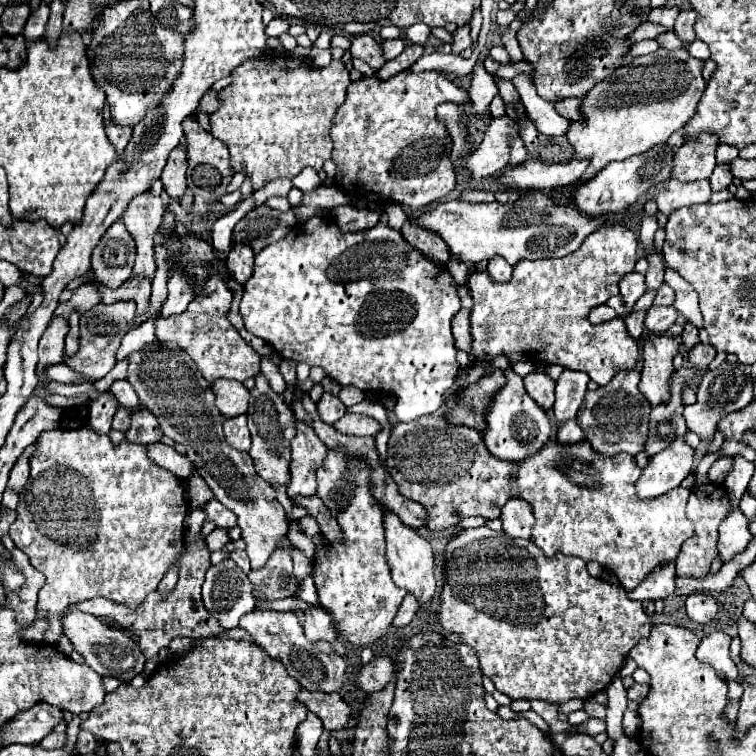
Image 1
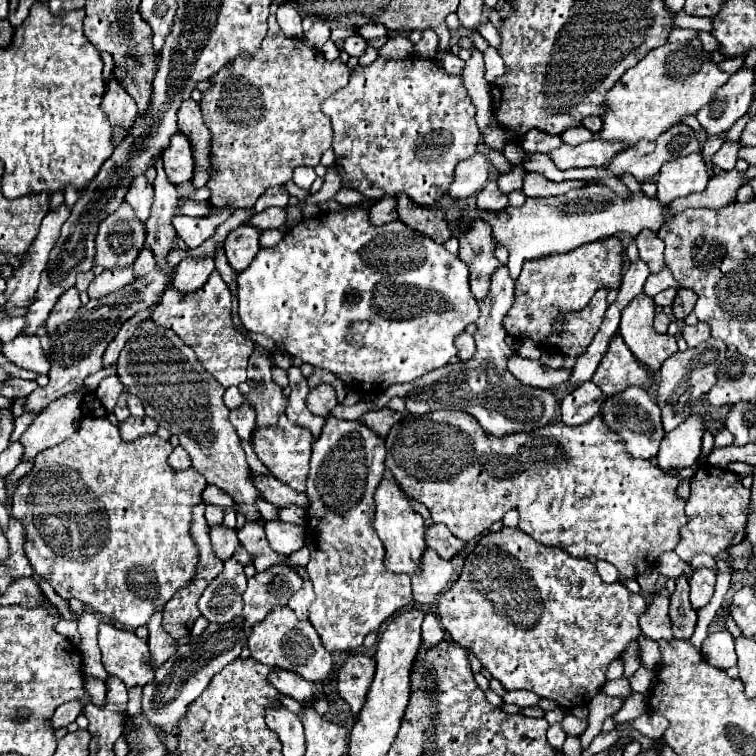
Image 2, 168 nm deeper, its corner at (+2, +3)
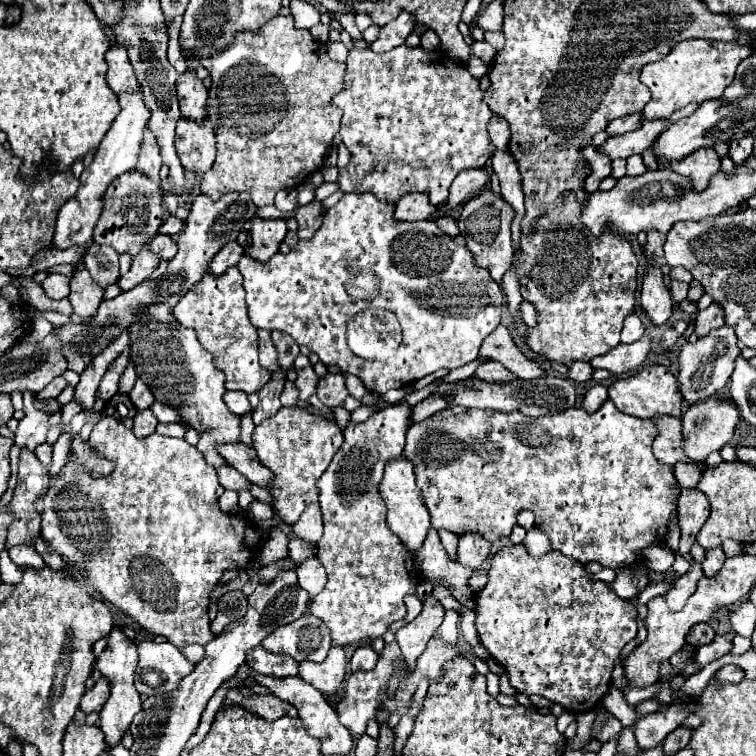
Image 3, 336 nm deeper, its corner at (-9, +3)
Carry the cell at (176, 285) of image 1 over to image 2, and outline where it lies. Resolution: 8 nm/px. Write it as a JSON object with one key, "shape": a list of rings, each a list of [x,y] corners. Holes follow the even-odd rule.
{"shape":[[[186,258],[180,262],[172,286],[180,292],[194,292],[200,286],[204,286],[204,282],[214,270],[216,270],[214,258]]]}

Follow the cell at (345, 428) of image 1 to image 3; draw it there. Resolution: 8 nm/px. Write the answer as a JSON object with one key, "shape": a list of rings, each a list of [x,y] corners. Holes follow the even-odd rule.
{"shape":[[[441,394],[429,396],[429,398],[425,398],[423,402],[419,402],[419,404],[415,404],[411,408],[411,422],[421,422],[421,420],[433,416],[435,412],[439,412],[443,408],[447,408],[447,402],[445,402],[445,398]]]}

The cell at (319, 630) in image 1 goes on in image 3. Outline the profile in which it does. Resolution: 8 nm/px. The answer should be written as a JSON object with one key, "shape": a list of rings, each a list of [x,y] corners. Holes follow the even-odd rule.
{"shape":[[[315,556],[301,562],[301,566],[297,568],[297,574],[299,574],[299,586],[303,590],[307,590],[309,598],[317,596],[327,584],[325,568],[323,568],[323,564],[319,564],[319,560]]]}

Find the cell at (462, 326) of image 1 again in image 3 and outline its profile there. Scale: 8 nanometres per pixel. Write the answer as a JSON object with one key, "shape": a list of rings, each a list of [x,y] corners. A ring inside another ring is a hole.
{"shape":[[[483,360],[479,364],[479,368],[475,370],[475,376],[485,382],[507,382],[507,380],[515,378],[507,368],[503,368],[503,364],[499,364],[495,360]]]}

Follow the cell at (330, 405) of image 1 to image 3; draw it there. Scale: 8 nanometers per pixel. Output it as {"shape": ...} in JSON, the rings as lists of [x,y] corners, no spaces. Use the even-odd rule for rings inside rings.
{"shape":[[[341,374],[323,376],[317,384],[317,396],[329,408],[341,406],[345,402],[345,398],[349,396],[349,392],[345,388],[345,378]]]}

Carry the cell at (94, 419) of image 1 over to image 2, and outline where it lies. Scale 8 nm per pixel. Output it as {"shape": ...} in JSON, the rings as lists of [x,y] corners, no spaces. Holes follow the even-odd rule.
{"shape":[[[114,374],[114,376],[108,376],[108,378],[104,378],[100,382],[100,386],[96,390],[96,396],[104,404],[104,408],[108,412],[112,412],[114,410],[114,404],[116,404],[116,400],[118,400],[118,396],[120,396],[122,390],[124,390],[124,386],[120,384],[120,378]]]}

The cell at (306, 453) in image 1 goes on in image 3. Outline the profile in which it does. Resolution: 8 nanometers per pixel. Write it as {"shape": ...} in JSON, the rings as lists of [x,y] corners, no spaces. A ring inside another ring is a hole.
{"shape":[[[303,354],[297,356],[297,360],[295,360],[295,370],[297,370],[297,380],[295,380],[295,384],[297,384],[297,388],[299,388],[299,400],[301,400],[303,404],[309,404],[309,398],[311,398],[311,396],[315,394],[315,390],[317,390],[319,378],[317,378],[317,374],[313,372],[313,366],[311,366],[309,358],[303,356]]]}

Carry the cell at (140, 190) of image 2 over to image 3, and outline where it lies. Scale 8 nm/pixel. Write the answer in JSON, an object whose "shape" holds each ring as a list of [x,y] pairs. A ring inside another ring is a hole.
{"shape":[[[147,132],[143,136],[143,144],[141,144],[141,154],[139,154],[139,162],[135,166],[137,172],[145,174],[147,178],[151,178],[153,182],[161,184],[159,178],[159,168],[161,168],[161,156],[159,156],[159,146],[155,144],[155,136],[151,136],[151,132]]]}

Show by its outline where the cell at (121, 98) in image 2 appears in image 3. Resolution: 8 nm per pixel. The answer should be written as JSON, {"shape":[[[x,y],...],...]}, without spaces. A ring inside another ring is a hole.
{"shape":[[[109,48],[107,52],[107,84],[115,94],[123,94],[123,92],[135,92],[139,88],[135,74],[131,72],[131,64],[127,60],[127,52],[123,52],[123,48]]]}

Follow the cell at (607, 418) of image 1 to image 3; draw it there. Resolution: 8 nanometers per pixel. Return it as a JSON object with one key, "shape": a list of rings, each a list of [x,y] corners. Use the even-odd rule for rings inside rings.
{"shape":[[[655,416],[657,436],[653,440],[653,454],[659,462],[675,466],[675,462],[689,462],[681,450],[681,420],[675,416]]]}

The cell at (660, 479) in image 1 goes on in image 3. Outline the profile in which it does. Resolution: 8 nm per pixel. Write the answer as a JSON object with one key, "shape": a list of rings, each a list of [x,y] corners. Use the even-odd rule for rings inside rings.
{"shape":[[[709,398],[699,404],[693,404],[683,414],[683,452],[691,460],[705,460],[711,452],[721,450],[733,436],[733,430],[739,422],[739,410],[735,408],[733,400]]]}

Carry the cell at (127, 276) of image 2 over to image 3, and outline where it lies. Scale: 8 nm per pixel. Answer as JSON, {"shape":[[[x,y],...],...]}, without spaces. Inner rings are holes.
{"shape":[[[145,248],[139,256],[135,256],[135,260],[131,264],[131,270],[127,272],[127,276],[121,276],[117,280],[117,286],[121,288],[121,292],[131,290],[135,284],[139,284],[145,278],[149,278],[151,272],[157,268],[157,264],[159,264],[159,256],[155,256],[151,250]]]}

